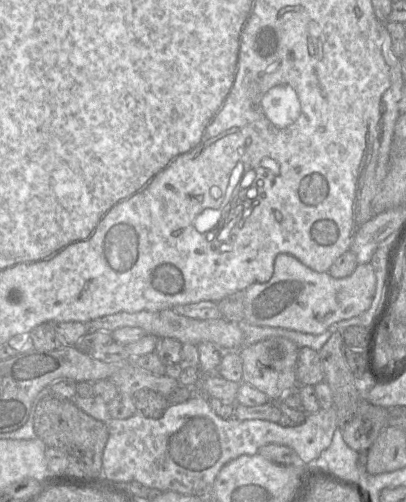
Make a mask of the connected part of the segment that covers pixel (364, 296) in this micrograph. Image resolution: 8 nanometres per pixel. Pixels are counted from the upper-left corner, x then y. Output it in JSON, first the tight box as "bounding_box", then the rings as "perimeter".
{"bounding_box":[244,253,376,335],"perimeter":[[[280,253],[275,258],[270,280],[252,284],[244,290],[244,320],[252,325],[280,327],[318,335],[334,323],[359,316],[366,311],[371,305],[375,286],[376,275],[370,262],[358,264],[349,276],[334,278],[328,272],[312,270],[291,254]]]}

